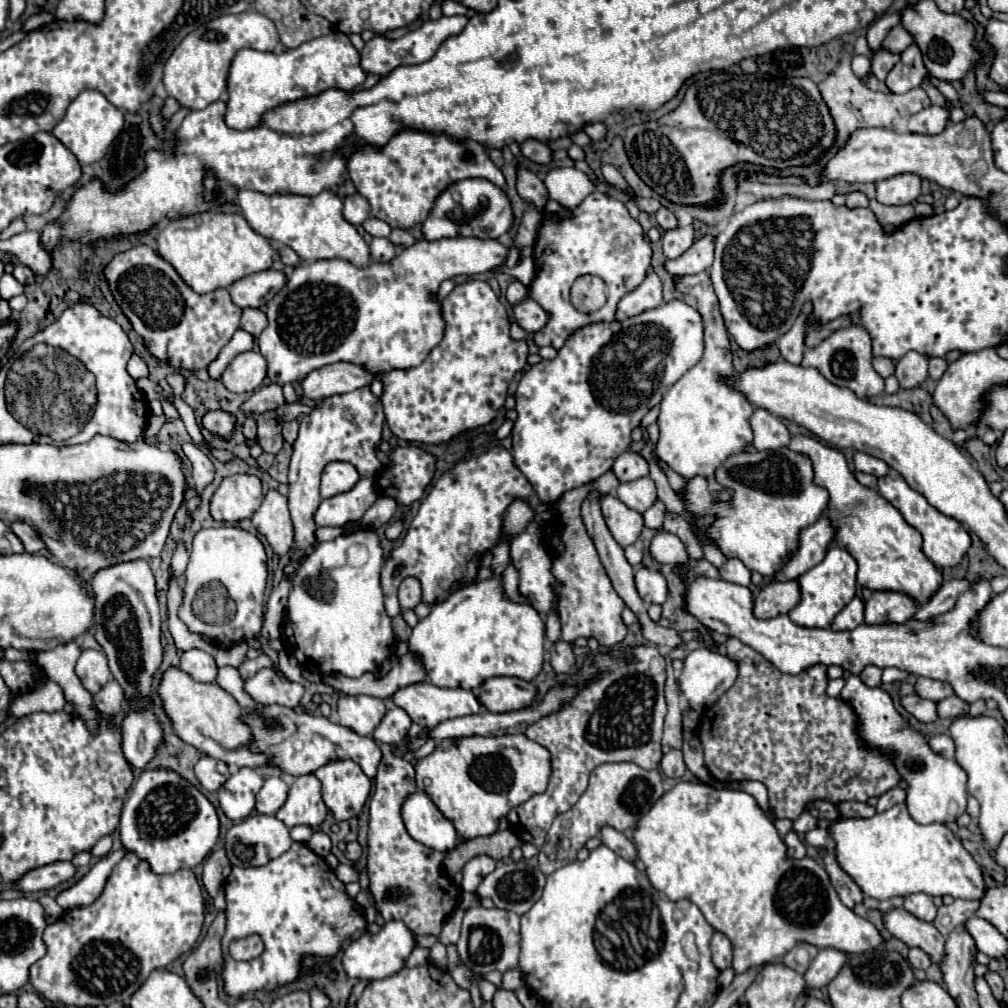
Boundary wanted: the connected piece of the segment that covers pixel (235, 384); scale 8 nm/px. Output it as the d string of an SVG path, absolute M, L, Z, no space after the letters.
M257 351L239 353L221 373L221 383L231 393L251 393L261 387L267 375L267 361Z

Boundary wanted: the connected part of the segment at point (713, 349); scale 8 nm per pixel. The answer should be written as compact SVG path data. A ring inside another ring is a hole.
M699 273L679 277L677 287L685 295L693 295L699 303L699 313L705 323L705 353L699 363L691 367L675 385L671 385L661 399L661 411L657 417L661 433L655 453L669 465L669 469L679 473L683 479L693 479L695 475L705 477L709 483L709 491L717 493L725 487L715 481L715 471L725 463L729 455L735 455L753 443L749 417L755 409L741 393L729 389L717 379L719 375L733 375L735 369L731 363L727 329L719 313L719 301L709 275Z

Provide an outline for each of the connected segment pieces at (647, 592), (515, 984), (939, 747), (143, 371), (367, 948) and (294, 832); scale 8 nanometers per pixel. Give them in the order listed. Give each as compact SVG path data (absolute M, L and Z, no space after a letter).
M641 567L635 573L635 585L637 585L637 591L639 591L641 599L647 605L651 605L651 603L663 605L665 603L665 599L667 599L667 583L665 583L663 575L657 569Z
M513 969L513 971L503 973L503 981L501 981L499 989L505 989L505 991L519 991L519 989L523 989L523 987L525 987L525 981L523 981L519 969Z
M935 735L929 739L929 745L935 753L943 755L945 759L953 759L955 757L955 743L949 735Z
M133 353L133 355L131 355L131 359L129 359L127 371L129 371L129 375L131 375L131 377L135 380L147 377L147 375L149 375L147 365L145 365L145 363L143 363L143 359L141 359L139 355L135 355L135 353Z
M391 921L379 933L371 937L369 933L365 933L359 939L355 939L343 953L343 967L351 979L385 979L405 967L405 959L415 947L417 943L413 931L403 921Z
M299 825L299 827L291 829L291 837L299 843L307 843L311 839L311 835L313 835L313 829L307 827L307 825Z

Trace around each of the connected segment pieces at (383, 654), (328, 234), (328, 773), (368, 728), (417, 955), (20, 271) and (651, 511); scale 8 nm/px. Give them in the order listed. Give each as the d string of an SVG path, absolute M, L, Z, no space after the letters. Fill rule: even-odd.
M357 529L321 543L299 567L289 595L285 641L295 649L293 657L309 671L323 675L341 673L345 677L361 677L387 661L395 651L395 635L391 617L383 607L383 591L379 571L383 565L383 549L375 531ZM353 543L365 543L367 561L361 567L347 563L347 549Z
M239 191L237 203L243 209L247 223L271 241L291 247L303 261L317 259L347 259L355 267L369 267L373 263L369 245L363 235L347 223L341 215L341 199L333 191L323 191L315 197L303 195L263 195L257 191Z
M351 759L331 761L323 767L319 767L315 771L315 775L323 785L323 801L329 807L329 811L335 815L335 821L347 821L361 813L361 809L371 793L371 781L355 761L351 761Z
M343 695L339 697L337 703L339 723L355 731L357 735L365 735L365 737L369 737L375 731L385 711L387 711L385 701L369 695L355 695L355 697Z
M417 947L417 949L409 955L409 959L407 959L407 967L417 967L417 965L423 965L423 963L427 963L427 961L429 961L429 949Z
M15 265L15 269L13 269L13 277L15 277L21 285L31 285L31 283L35 281L33 271L31 271L29 267L25 267L25 265Z
M655 501L645 513L643 513L643 521L645 521L645 527L649 527L649 529L655 529L655 531L659 531L661 527L663 527L663 519L665 519L665 513L667 513L667 509L665 509L665 505L663 505L663 501Z

